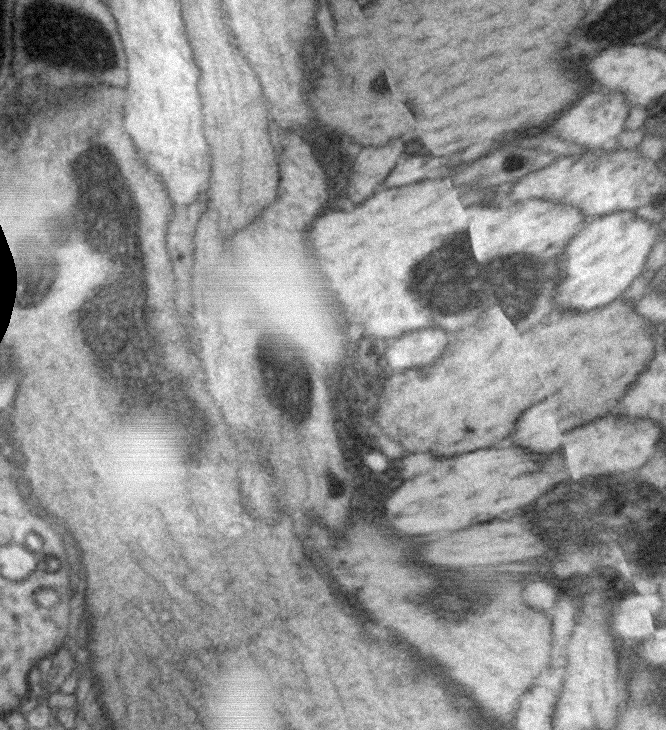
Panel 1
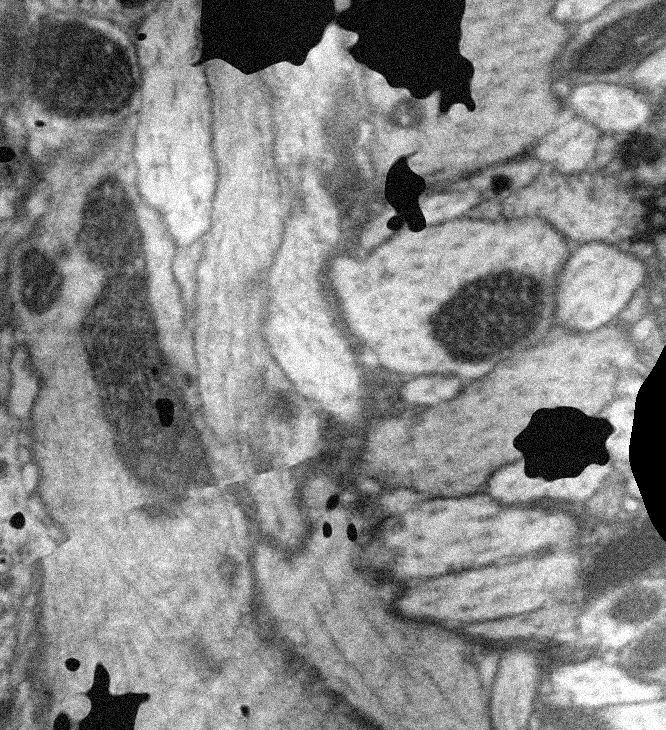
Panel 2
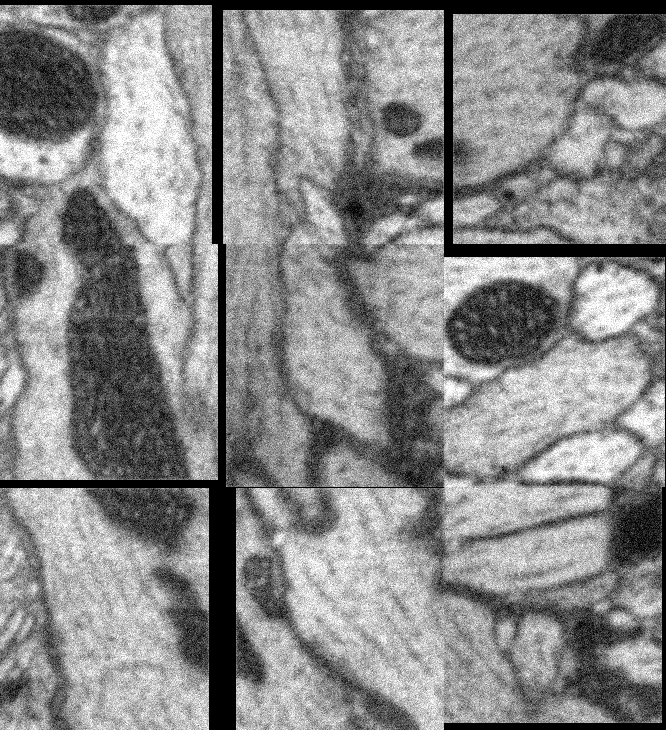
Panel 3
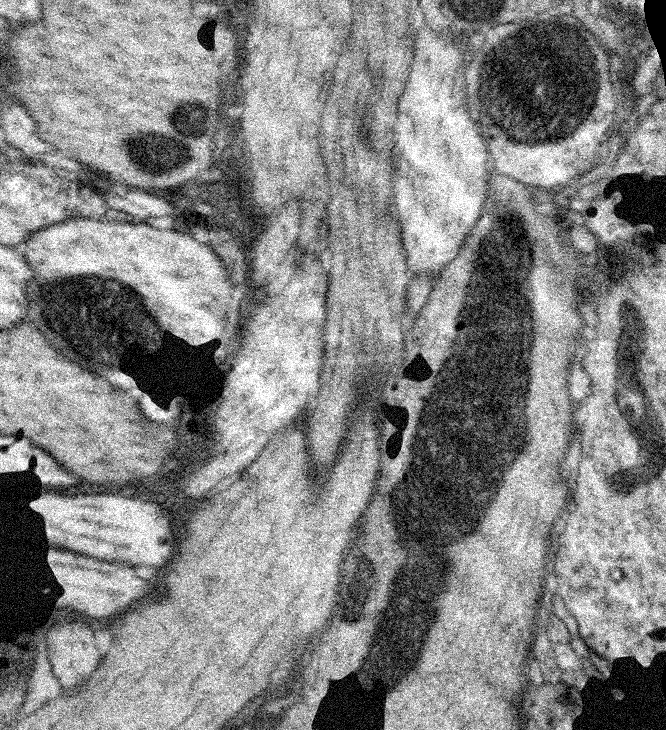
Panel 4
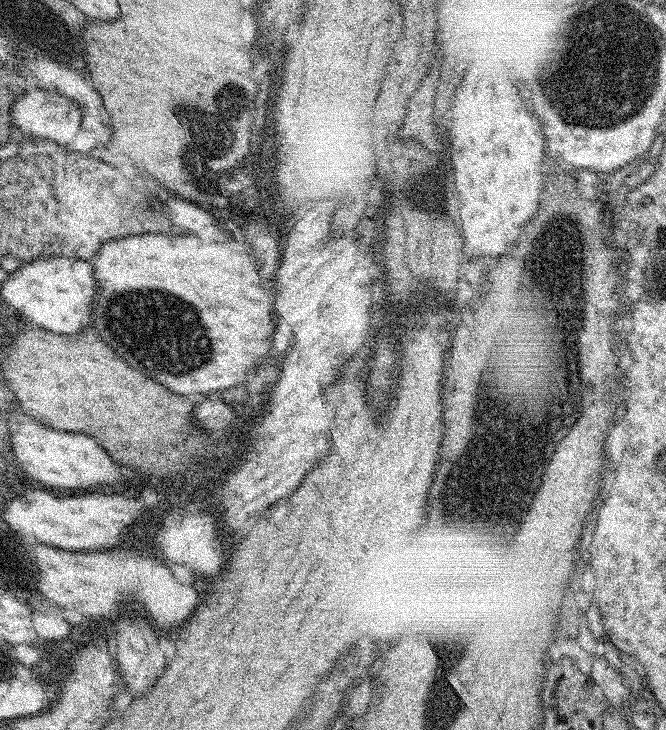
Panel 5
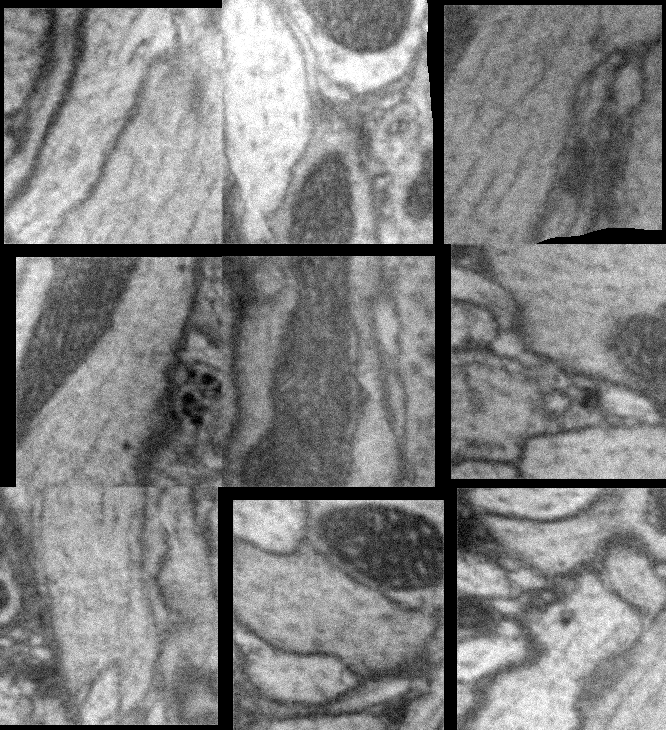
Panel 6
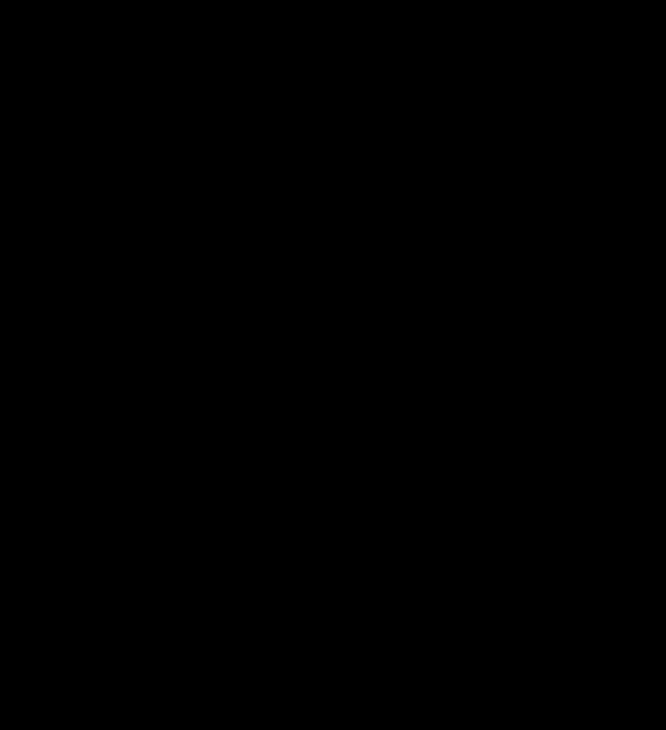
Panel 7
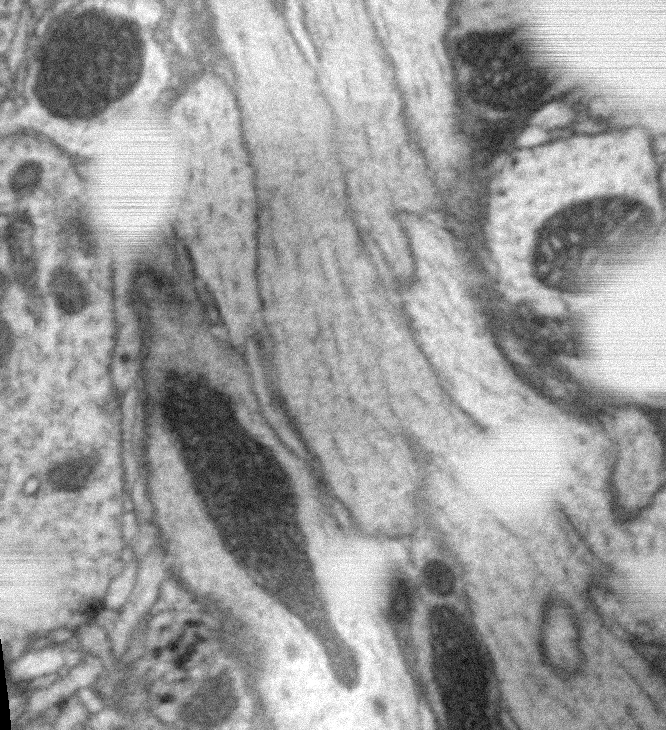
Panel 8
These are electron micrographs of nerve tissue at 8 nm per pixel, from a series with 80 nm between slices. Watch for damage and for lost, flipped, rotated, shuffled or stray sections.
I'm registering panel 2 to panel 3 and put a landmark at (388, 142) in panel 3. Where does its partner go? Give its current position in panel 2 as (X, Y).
(401, 135)

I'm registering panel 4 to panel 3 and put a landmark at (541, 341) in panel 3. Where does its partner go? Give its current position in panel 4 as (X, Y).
(75, 339)

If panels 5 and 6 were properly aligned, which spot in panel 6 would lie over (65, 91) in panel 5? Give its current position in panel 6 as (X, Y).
(482, 301)

